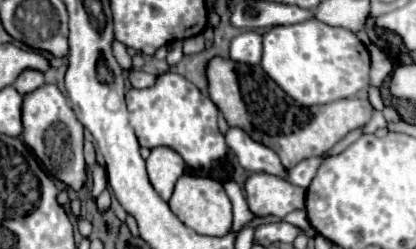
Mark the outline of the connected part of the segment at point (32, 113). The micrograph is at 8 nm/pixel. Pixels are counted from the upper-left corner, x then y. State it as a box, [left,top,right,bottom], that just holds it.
[24,85,86,191]

